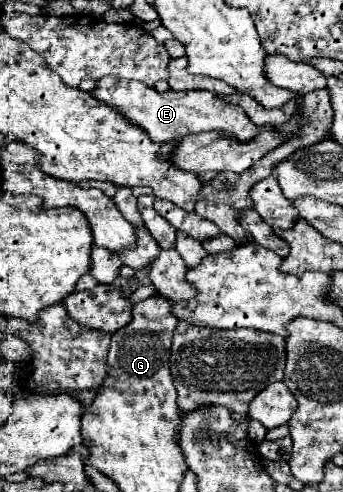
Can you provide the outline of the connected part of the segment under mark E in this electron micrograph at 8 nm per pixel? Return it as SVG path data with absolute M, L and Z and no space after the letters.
M102 77L96 81L96 87L92 95L98 101L104 101L108 105L114 105L124 117L140 125L152 141L170 141L170 139L182 139L188 133L202 133L202 131L222 131L226 135L232 135L240 141L248 141L256 137L262 129L272 129L272 127L256 127L238 105L226 103L218 99L210 91L166 91L160 93L154 87L142 85L140 81L126 81L118 77Z

